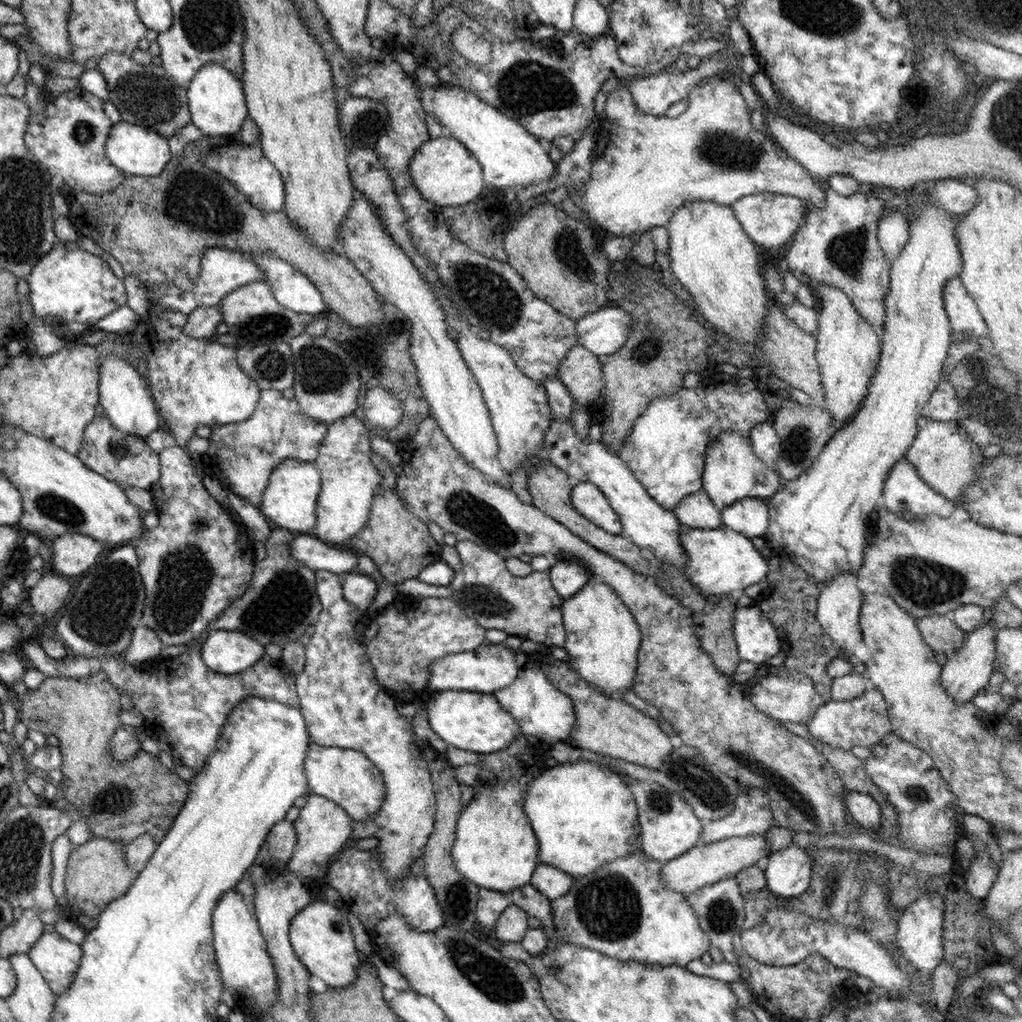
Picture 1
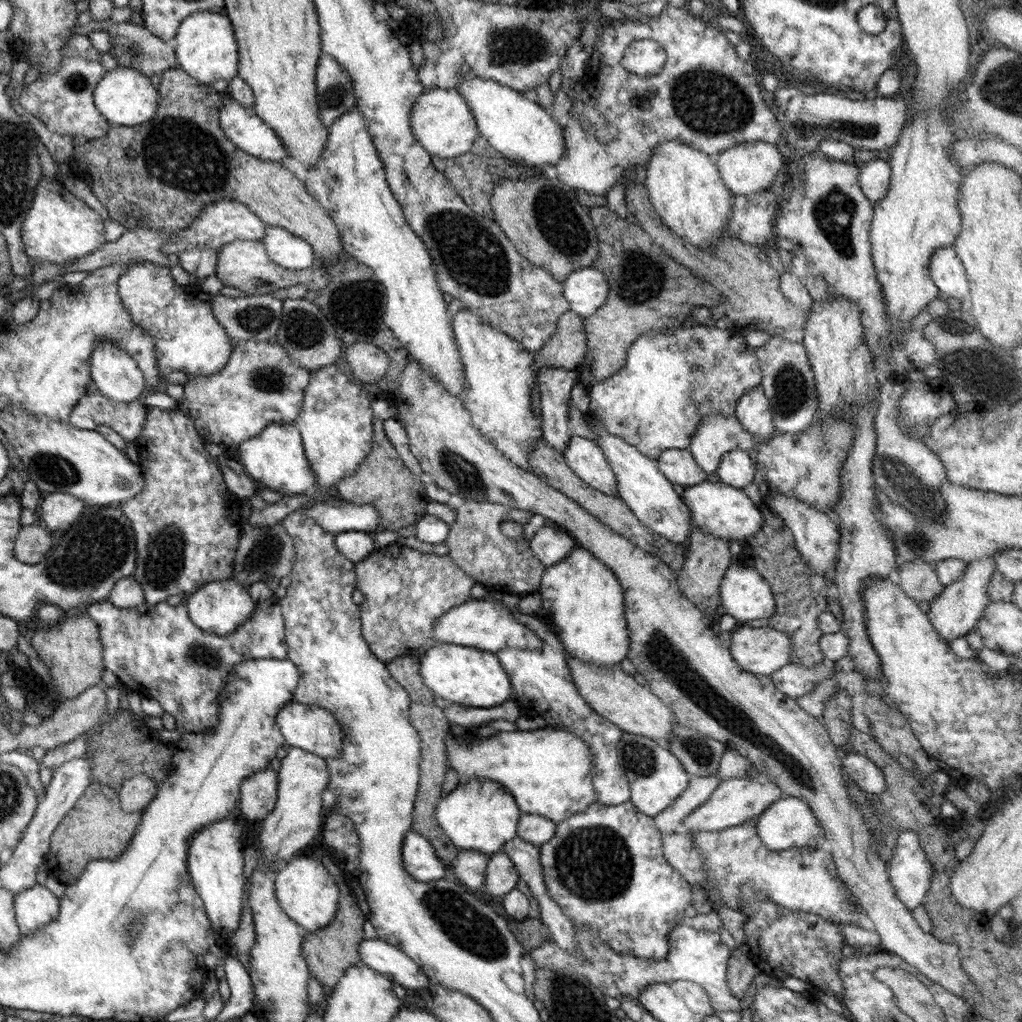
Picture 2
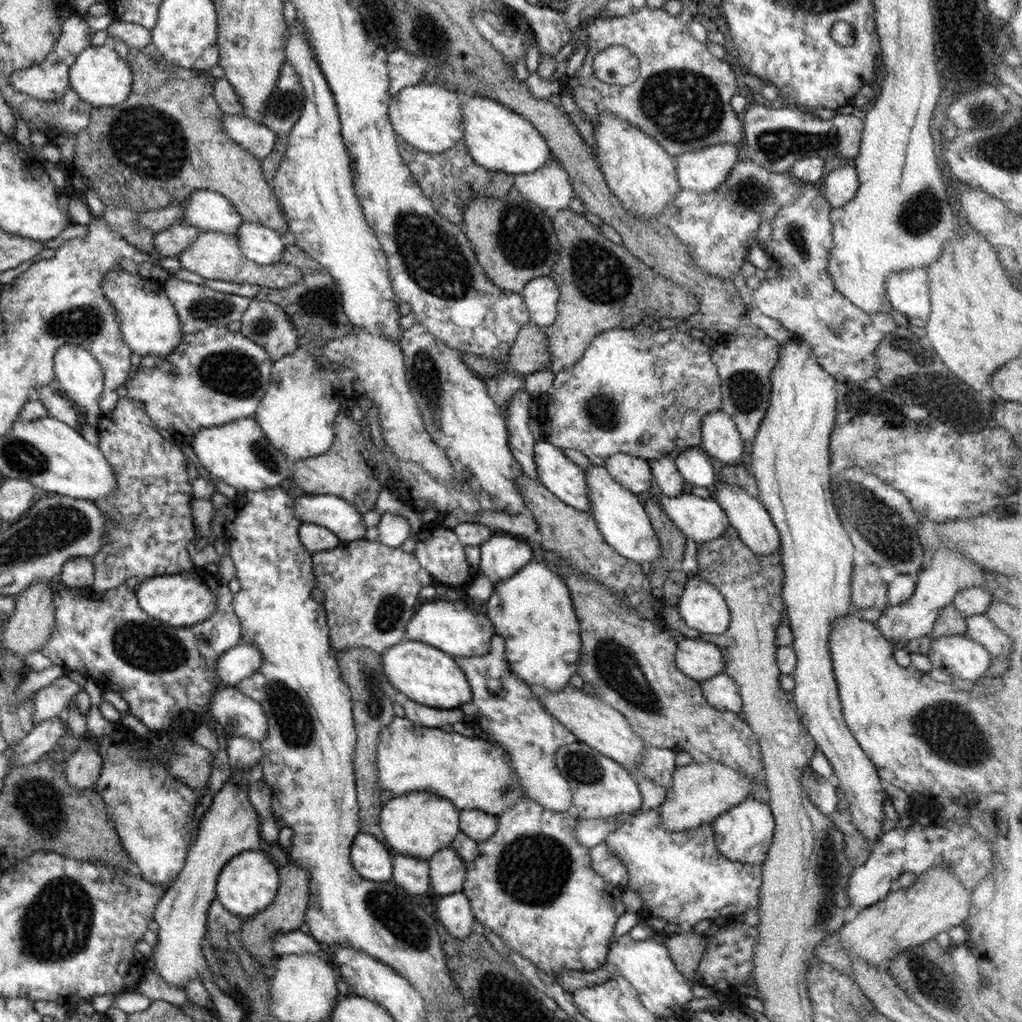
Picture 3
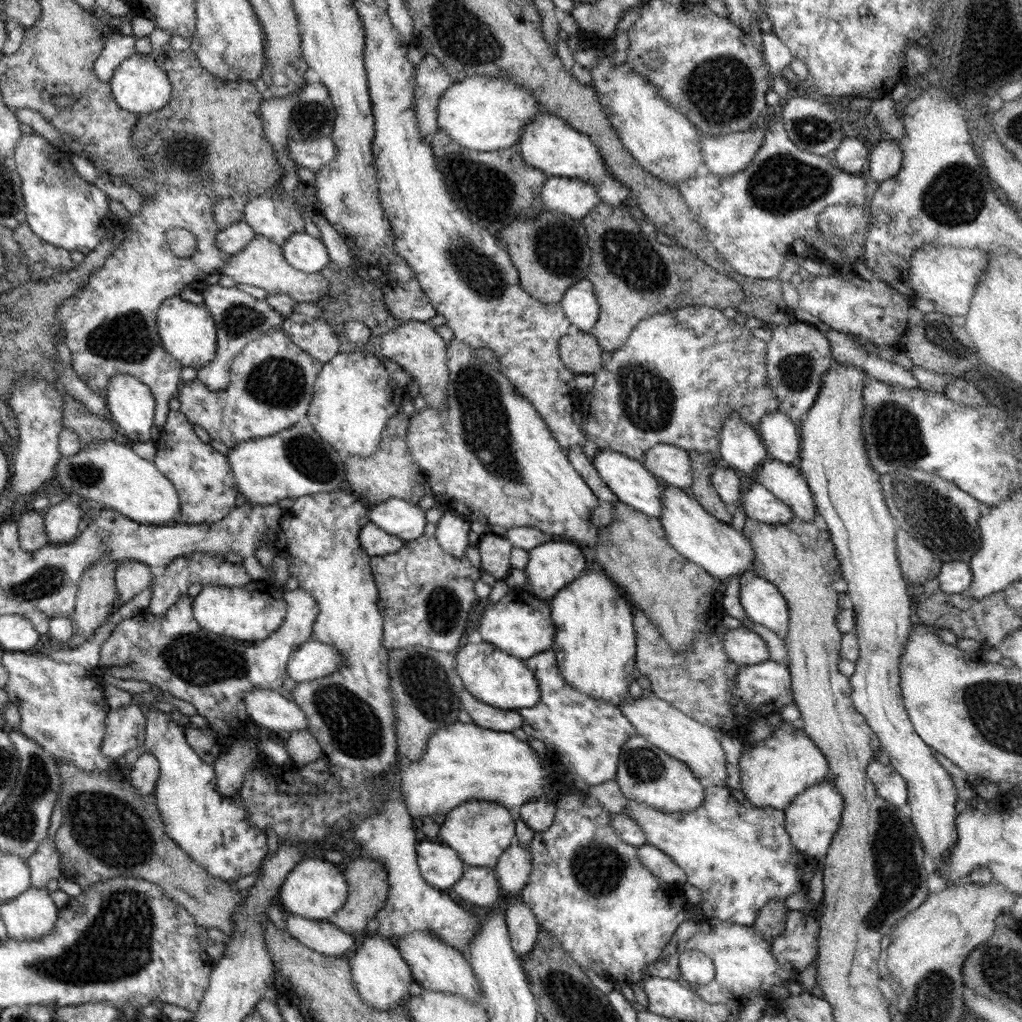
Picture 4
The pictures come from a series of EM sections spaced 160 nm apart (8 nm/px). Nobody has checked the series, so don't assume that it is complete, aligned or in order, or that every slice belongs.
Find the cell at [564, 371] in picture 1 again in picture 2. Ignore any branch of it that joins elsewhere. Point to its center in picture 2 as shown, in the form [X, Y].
[567, 349]

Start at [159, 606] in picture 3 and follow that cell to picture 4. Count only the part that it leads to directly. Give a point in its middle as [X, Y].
[239, 613]

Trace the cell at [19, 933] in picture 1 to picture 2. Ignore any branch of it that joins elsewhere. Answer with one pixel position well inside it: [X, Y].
[70, 780]

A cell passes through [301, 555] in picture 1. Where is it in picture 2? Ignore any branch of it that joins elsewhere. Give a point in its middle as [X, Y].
[335, 519]

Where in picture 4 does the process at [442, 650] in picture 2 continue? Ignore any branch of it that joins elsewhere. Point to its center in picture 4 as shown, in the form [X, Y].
[497, 679]

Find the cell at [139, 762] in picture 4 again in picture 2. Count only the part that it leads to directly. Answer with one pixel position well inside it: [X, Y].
[139, 793]

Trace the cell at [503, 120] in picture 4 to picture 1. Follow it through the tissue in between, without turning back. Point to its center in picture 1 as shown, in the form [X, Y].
[444, 171]

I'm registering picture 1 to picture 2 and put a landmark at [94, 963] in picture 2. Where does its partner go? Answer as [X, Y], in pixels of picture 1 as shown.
[113, 1009]

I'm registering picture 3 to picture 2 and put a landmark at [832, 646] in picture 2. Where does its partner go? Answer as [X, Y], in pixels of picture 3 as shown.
[778, 659]

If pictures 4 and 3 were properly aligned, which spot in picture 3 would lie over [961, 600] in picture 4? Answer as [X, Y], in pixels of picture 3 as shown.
[909, 618]

